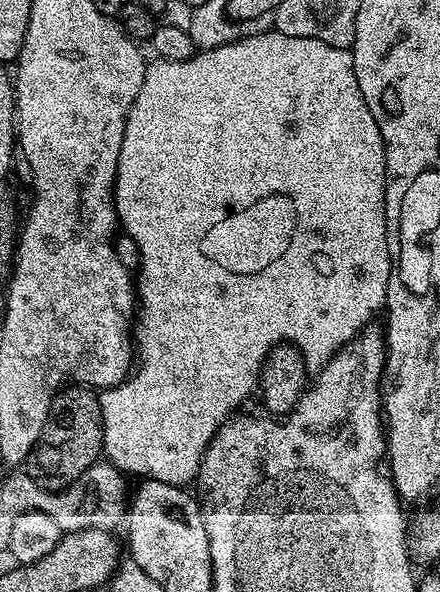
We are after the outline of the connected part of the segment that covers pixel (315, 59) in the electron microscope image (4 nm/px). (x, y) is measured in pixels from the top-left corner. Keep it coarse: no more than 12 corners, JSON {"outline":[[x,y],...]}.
{"outline":[[353,50],[147,62],[114,182],[136,366],[119,471],[386,305]]}

